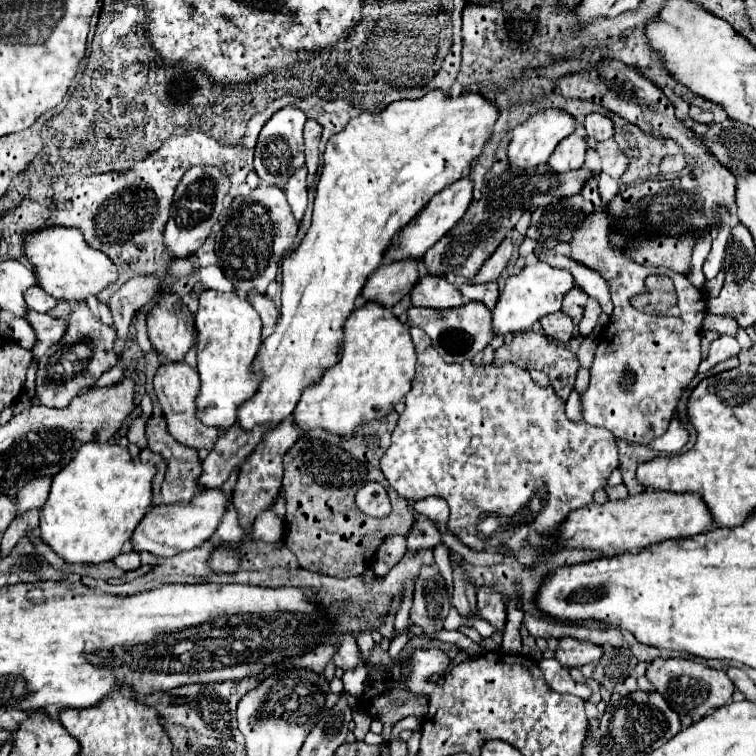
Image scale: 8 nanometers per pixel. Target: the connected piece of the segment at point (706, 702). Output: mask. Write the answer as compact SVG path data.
M655 658L647 668L647 678L679 716L689 714L695 720L703 718L711 708L721 708L729 704L735 692L735 684L727 678L723 670L713 670L685 658Z

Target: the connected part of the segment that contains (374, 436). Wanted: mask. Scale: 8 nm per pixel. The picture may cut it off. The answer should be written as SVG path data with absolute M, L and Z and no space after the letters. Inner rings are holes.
M391 412L381 420L359 426L359 430L365 432L357 432L353 436L311 430L311 434L303 434L285 454L283 494L287 502L287 516L283 542L297 556L301 568L335 578L361 576L387 536L409 534L415 518L413 510L405 498L399 498L395 490L387 486L379 468L379 458L391 444L391 432L397 418L399 414ZM365 482L379 482L389 492L393 506L389 514L389 528L377 528L377 520L357 508L355 492Z

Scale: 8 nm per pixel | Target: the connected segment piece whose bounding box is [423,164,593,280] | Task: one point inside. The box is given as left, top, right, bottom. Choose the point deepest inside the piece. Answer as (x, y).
(505, 198)

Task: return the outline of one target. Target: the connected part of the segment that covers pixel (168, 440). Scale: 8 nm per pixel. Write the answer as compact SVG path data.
M155 412L149 416L147 420L147 440L149 440L149 448L157 454L161 454L167 460L167 472L165 472L165 480L161 484L161 494L163 494L163 502L175 502L175 500L191 500L195 494L203 492L205 488L199 484L199 476L201 476L201 462L197 456L197 450L191 450L189 446L183 446L179 442L175 442L175 438L171 438L171 434L167 432L167 422L163 418L163 414Z

